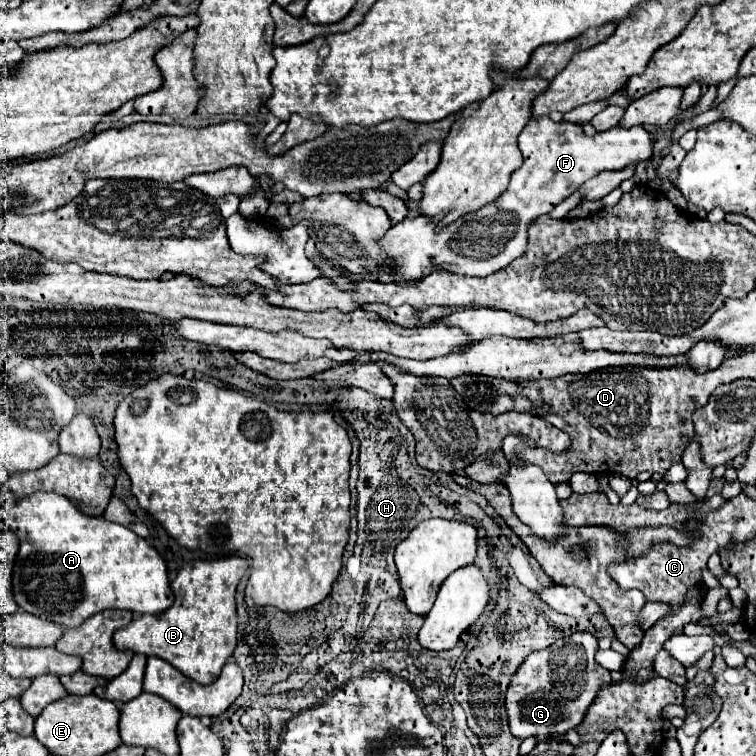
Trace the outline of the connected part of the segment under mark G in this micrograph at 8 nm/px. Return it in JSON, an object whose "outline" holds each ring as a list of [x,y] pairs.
{"outline":[[[573,633],[543,651],[533,651],[517,669],[507,689],[505,709],[511,733],[519,739],[535,737],[543,741],[563,739],[565,731],[575,729],[583,721],[597,691],[611,681],[609,671],[595,663],[595,653],[597,639],[591,633]]]}

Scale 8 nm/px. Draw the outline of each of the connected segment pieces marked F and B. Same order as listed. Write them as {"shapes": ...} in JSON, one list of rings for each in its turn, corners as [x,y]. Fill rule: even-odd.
{"shapes":[[[[533,117],[527,127],[518,136],[518,147],[523,155],[523,164],[517,171],[511,173],[509,187],[493,201],[481,207],[475,213],[463,215],[461,219],[449,223],[449,227],[443,227],[439,233],[435,231],[437,219],[425,219],[425,217],[407,217],[401,223],[393,225],[385,237],[379,241],[381,249],[389,255],[393,255],[393,273],[377,271],[377,279],[381,283],[391,283],[397,279],[421,279],[429,275],[435,269],[445,269],[457,275],[471,275],[471,277],[485,277],[493,271],[499,271],[501,267],[507,267],[513,259],[521,257],[527,247],[527,229],[529,221],[541,217],[543,213],[551,213],[555,205],[565,201],[573,191],[577,191],[587,179],[599,175],[601,171],[615,171],[623,169],[629,163],[643,163],[649,161],[653,155],[653,143],[645,127],[613,127],[603,133],[595,133],[593,137],[587,137],[583,133],[583,127],[577,123],[561,121],[555,123],[549,117]]],[[[237,555],[217,561],[195,561],[183,567],[171,583],[175,595],[173,605],[157,619],[141,619],[139,615],[129,623],[129,627],[115,631],[115,647],[119,651],[129,649],[133,653],[161,657],[185,677],[201,685],[213,683],[237,645],[235,591],[245,569],[247,561]]]]}

